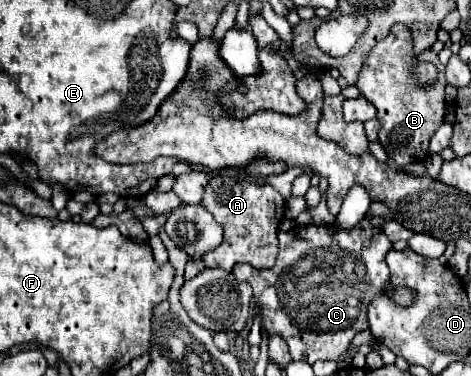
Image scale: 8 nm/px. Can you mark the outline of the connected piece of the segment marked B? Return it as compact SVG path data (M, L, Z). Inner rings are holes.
M396 24L392 32L378 42L378 46L366 58L360 78L356 82L362 96L368 98L378 110L380 128L380 144L386 148L390 162L396 166L404 166L410 162L422 162L428 156L428 142L444 122L444 66L438 60L438 54L424 50L422 54L414 54L410 30L406 26ZM416 62L432 62L438 68L438 78L434 84L420 86L416 80Z

